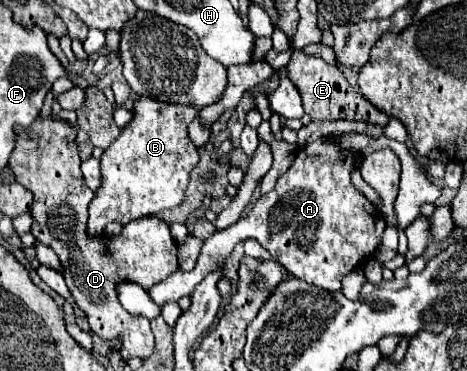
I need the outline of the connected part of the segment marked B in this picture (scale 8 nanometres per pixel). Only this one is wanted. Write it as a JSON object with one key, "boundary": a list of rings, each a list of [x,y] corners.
{"boundary":[[[140,97],[136,101],[134,119],[130,121],[128,127],[122,129],[120,137],[102,155],[102,187],[90,203],[90,221],[88,221],[90,235],[102,235],[106,223],[110,221],[130,223],[146,215],[156,215],[162,209],[172,209],[184,199],[190,171],[198,163],[198,149],[192,145],[186,133],[186,127],[196,117],[196,113],[198,113],[196,107],[170,105],[150,97]]]}

